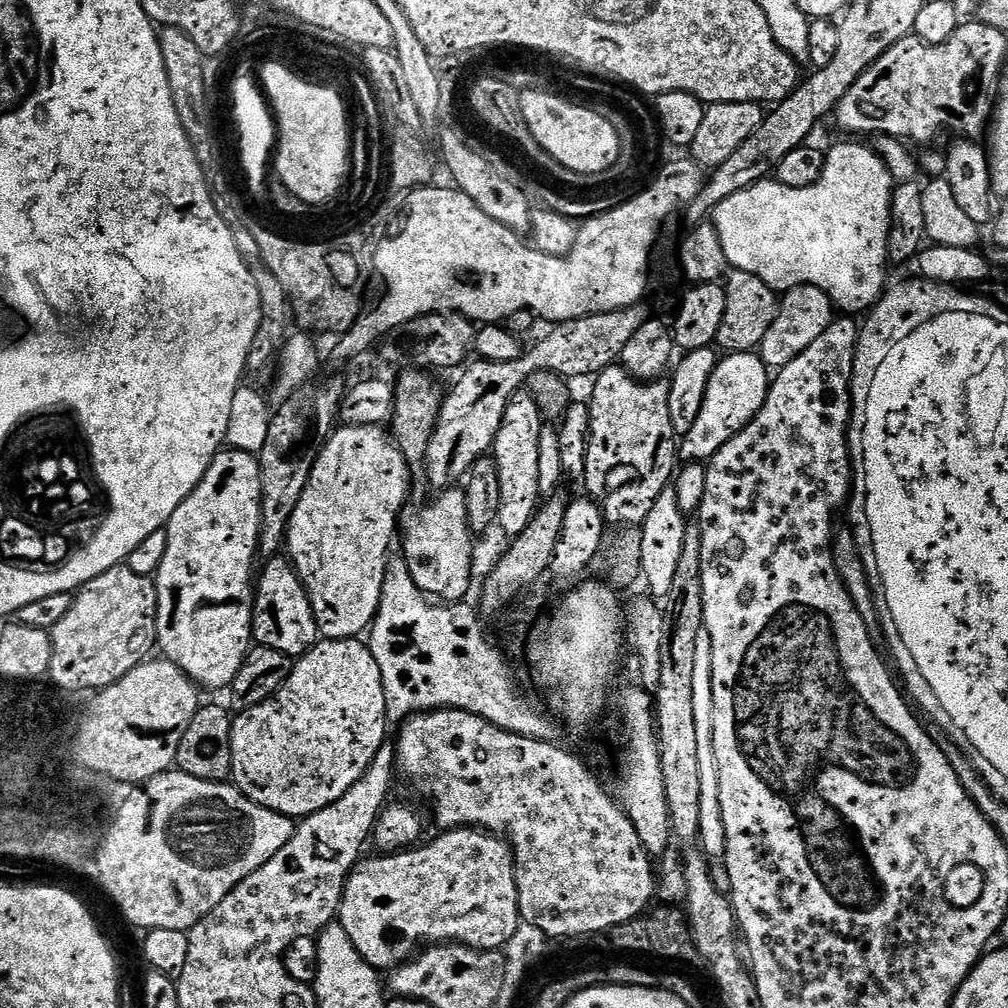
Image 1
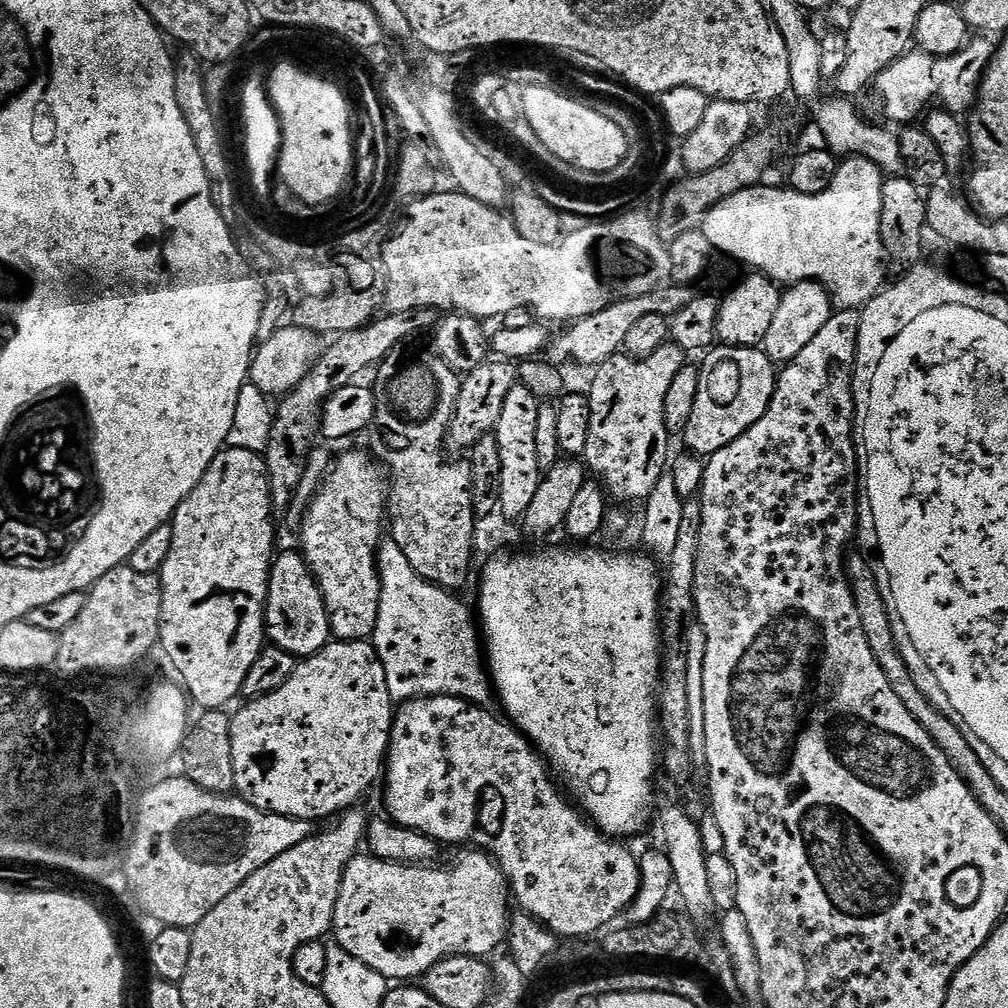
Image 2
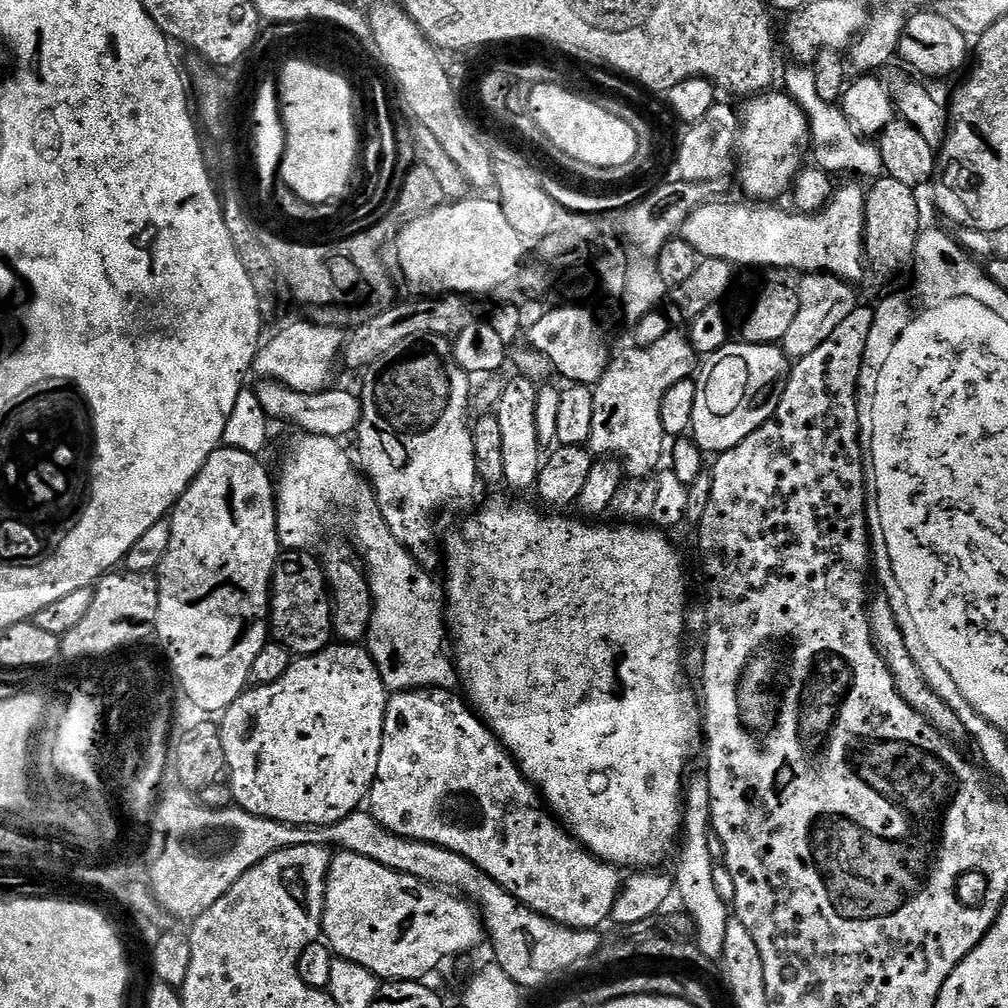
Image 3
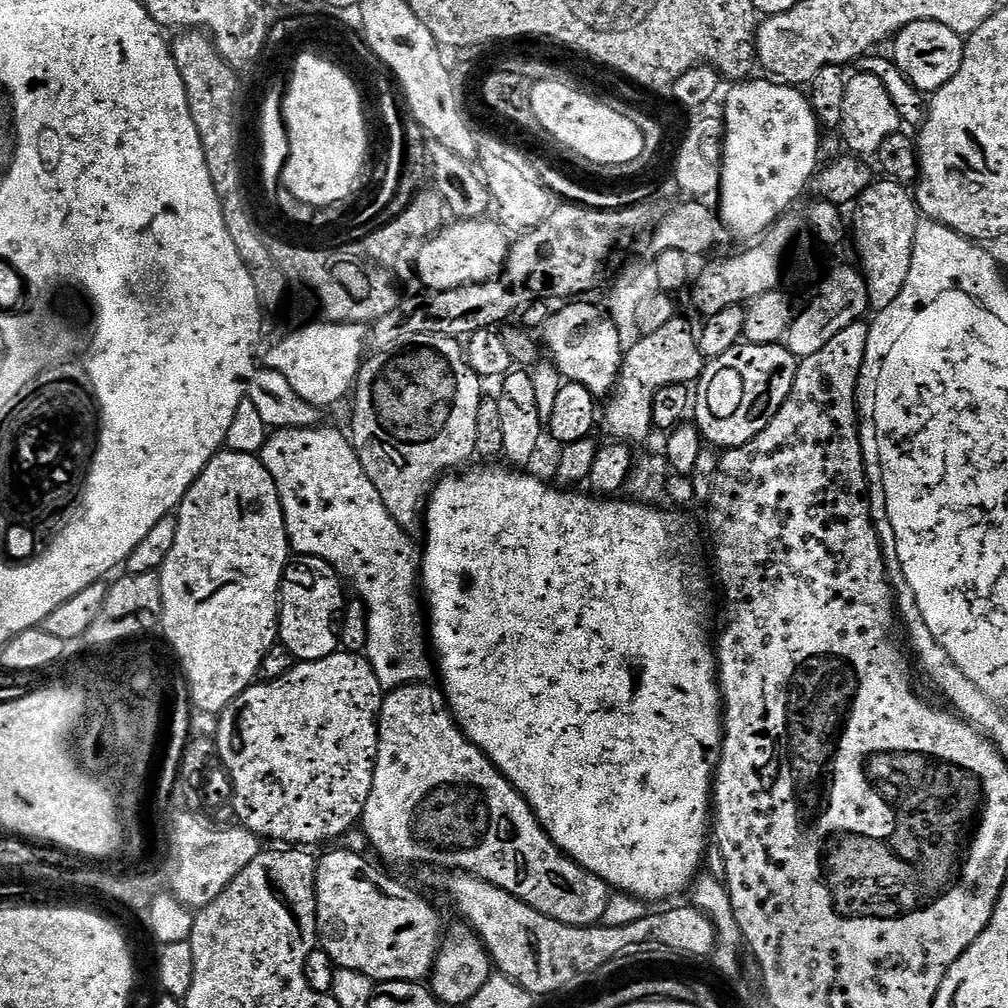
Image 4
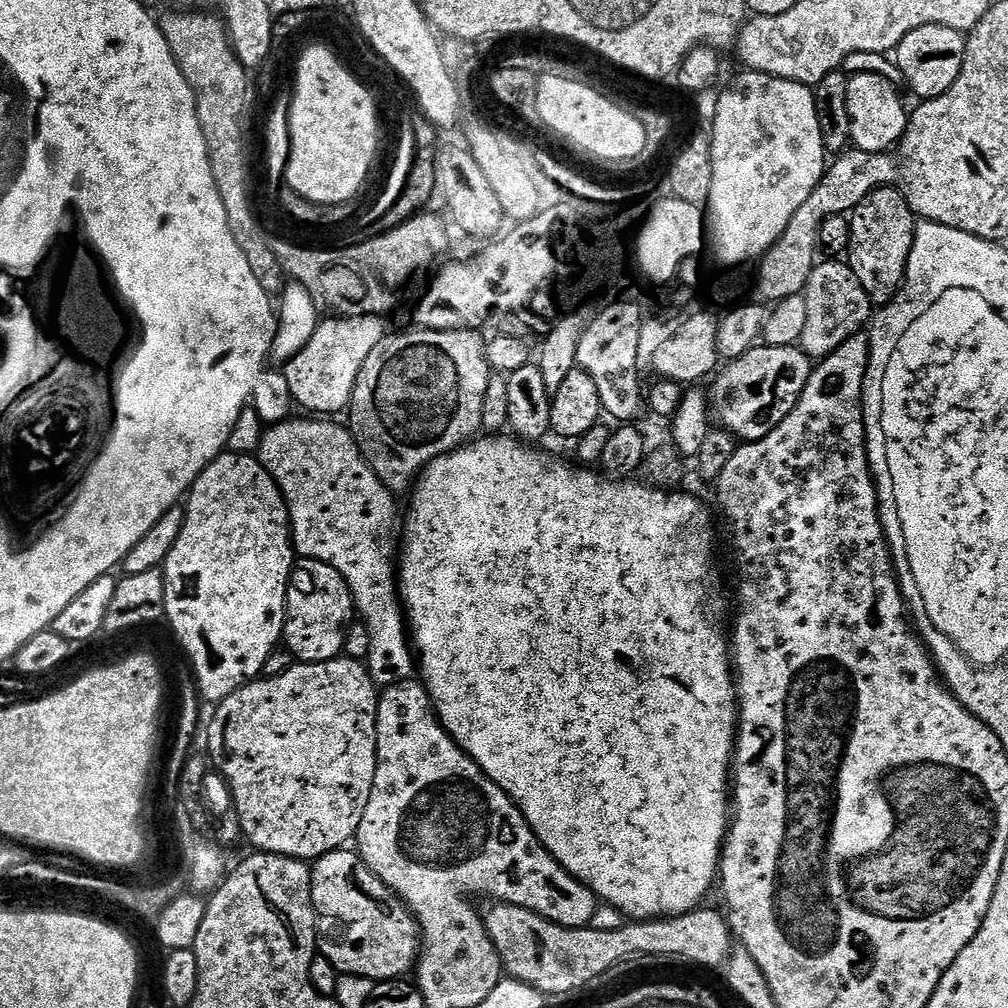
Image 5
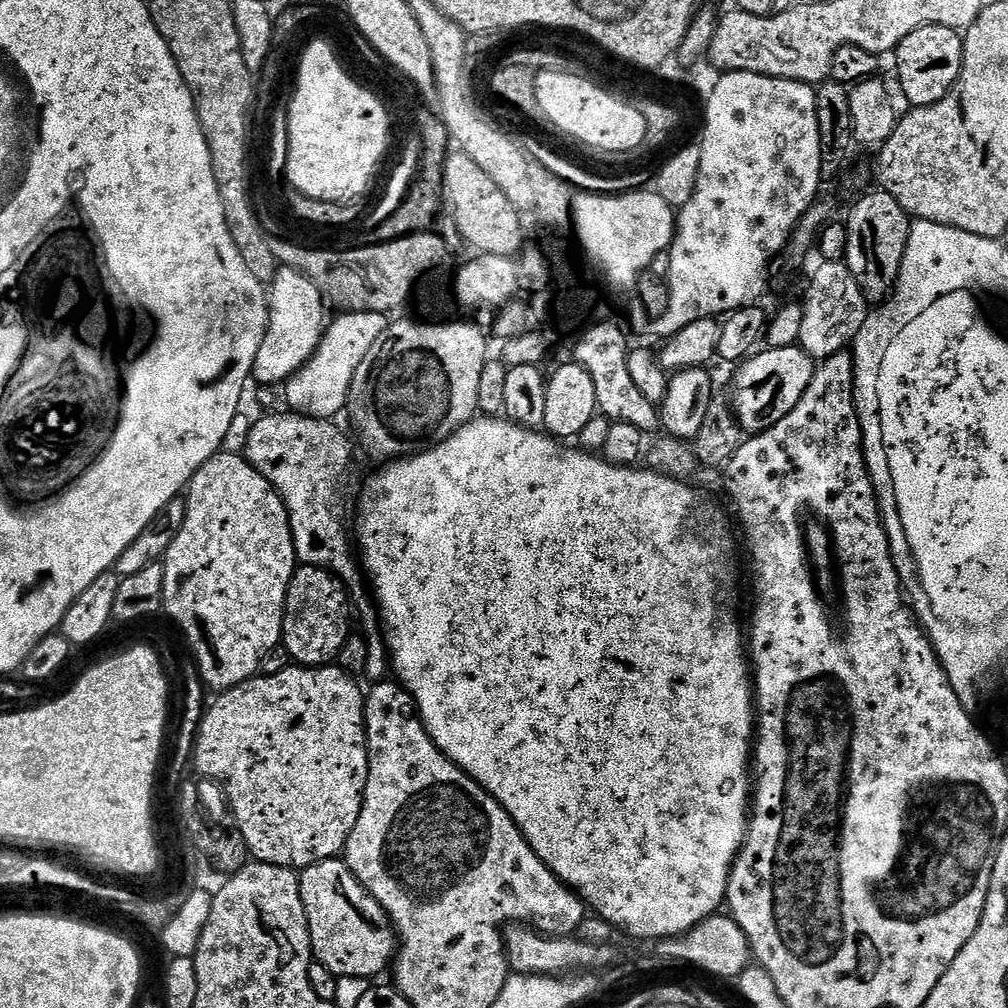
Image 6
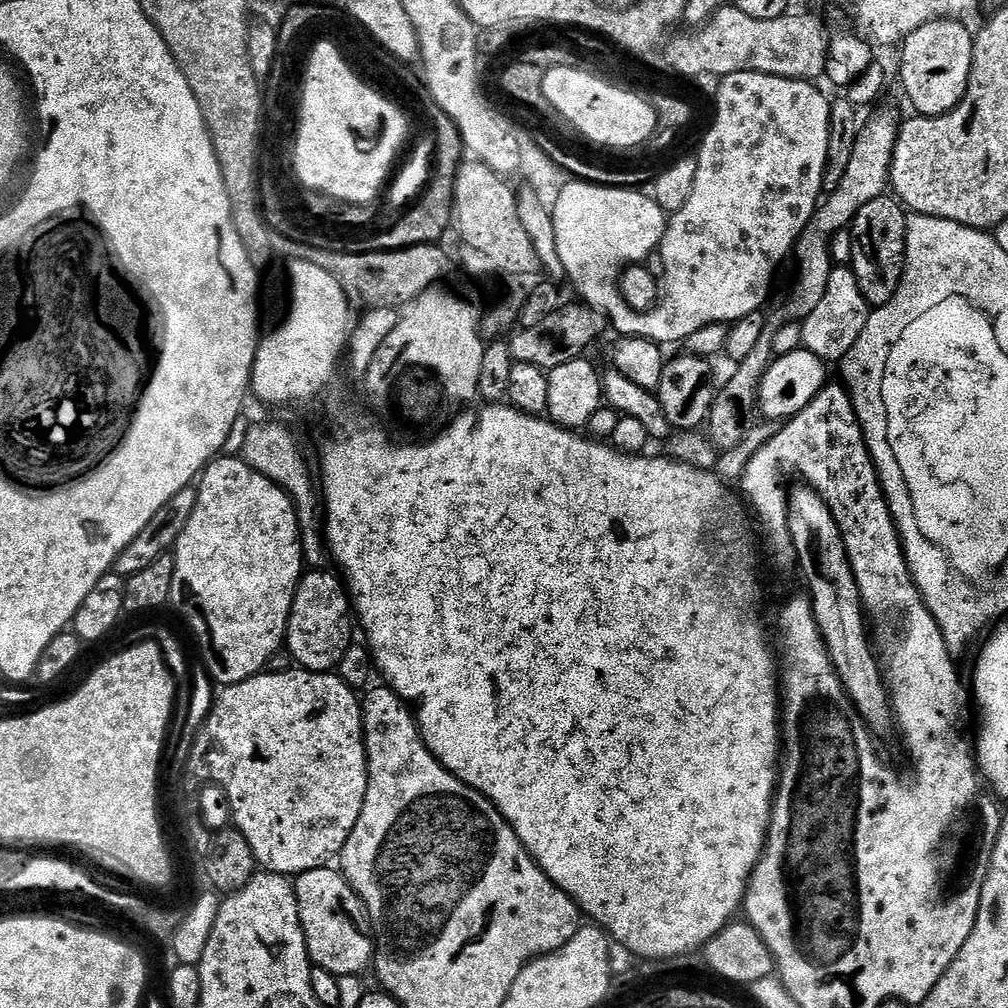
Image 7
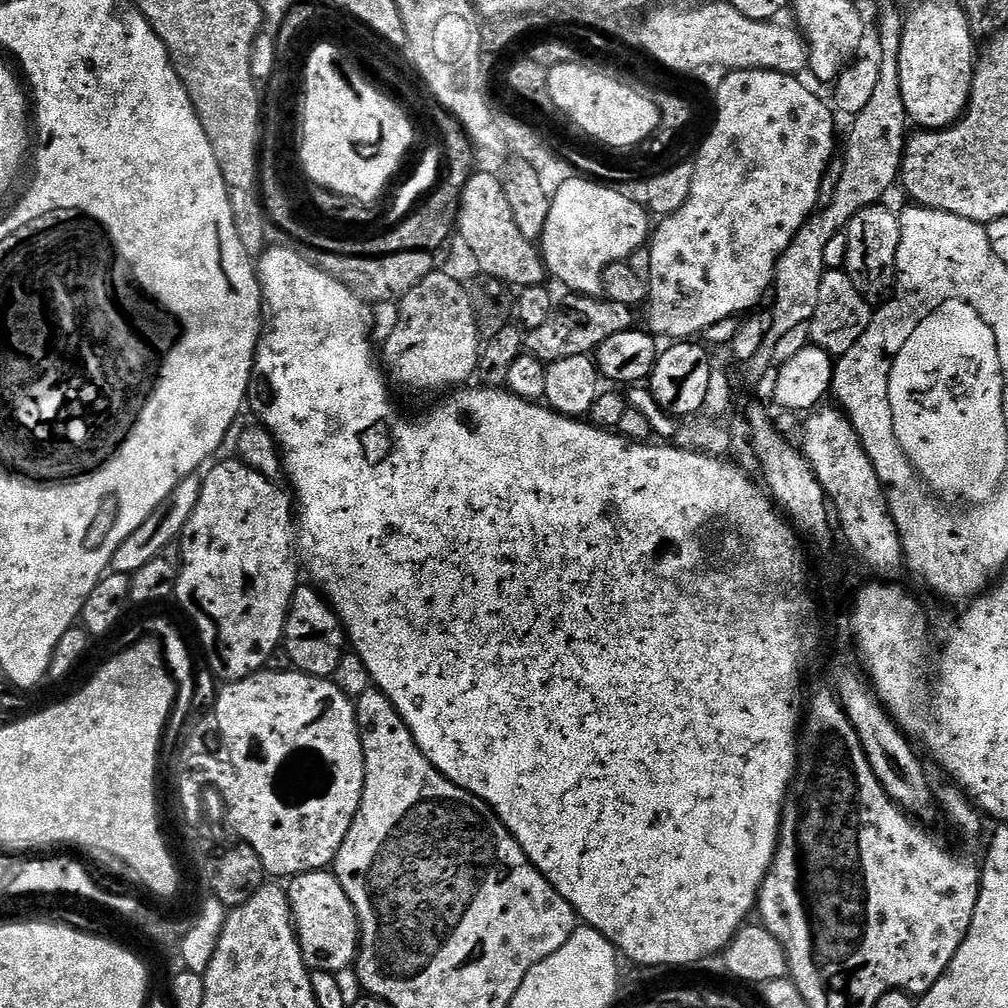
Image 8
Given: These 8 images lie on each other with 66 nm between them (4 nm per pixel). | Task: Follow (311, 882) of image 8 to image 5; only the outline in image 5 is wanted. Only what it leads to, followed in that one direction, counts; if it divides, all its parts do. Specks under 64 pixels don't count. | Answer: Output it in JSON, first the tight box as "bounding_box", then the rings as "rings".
{"bounding_box":[311,850,420,982],"rings":[[[352,850],[328,852],[311,865],[312,905],[316,911],[316,946],[319,955],[330,958],[336,971],[361,976],[373,982],[396,982],[413,971],[420,951],[420,925],[408,907],[367,868]]]}

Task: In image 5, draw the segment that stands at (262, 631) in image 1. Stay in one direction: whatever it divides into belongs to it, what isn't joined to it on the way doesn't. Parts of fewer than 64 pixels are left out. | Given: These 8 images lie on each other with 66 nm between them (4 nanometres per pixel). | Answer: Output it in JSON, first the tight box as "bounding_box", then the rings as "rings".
{"bounding_box":[282,559,354,664],"rings":[[[297,559],[292,577],[288,579],[288,600],[284,604],[282,640],[287,651],[305,664],[337,659],[344,651],[344,637],[353,619],[351,616],[354,616],[352,595],[342,574],[338,574],[334,566],[326,566],[326,562]]]}

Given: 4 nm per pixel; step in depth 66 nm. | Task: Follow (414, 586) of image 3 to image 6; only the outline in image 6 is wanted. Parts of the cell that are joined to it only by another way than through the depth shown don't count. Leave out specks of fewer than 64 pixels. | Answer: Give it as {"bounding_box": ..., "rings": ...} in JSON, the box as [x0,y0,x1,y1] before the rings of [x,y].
{"bounding_box":[243,410,390,682],"rings":[[[283,410],[268,414],[259,419],[257,417],[250,430],[250,438],[246,438],[243,450],[244,459],[274,486],[274,490],[282,498],[288,511],[290,530],[294,538],[294,550],[300,564],[309,564],[325,568],[333,572],[337,578],[347,586],[351,603],[358,613],[363,635],[368,642],[368,661],[366,662],[366,676],[369,681],[379,682],[389,675],[390,657],[388,645],[384,643],[382,621],[378,615],[377,605],[370,595],[369,585],[366,583],[365,573],[362,571],[361,561],[354,551],[354,540],[350,535],[350,508],[348,512],[348,487],[352,484],[352,444],[348,441],[347,434],[336,422],[326,419],[314,419],[300,413]]]}

